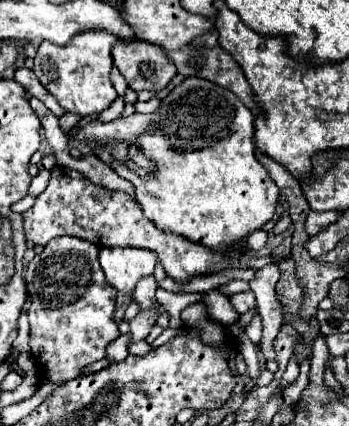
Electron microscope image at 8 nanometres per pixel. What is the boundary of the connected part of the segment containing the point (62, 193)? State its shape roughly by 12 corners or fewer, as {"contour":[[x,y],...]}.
{"contour":[[63,166],[23,212],[27,240],[157,252],[187,282],[221,254],[157,230],[127,194]]}

